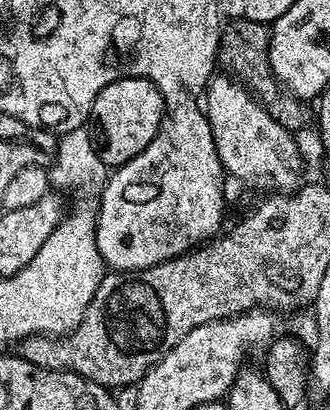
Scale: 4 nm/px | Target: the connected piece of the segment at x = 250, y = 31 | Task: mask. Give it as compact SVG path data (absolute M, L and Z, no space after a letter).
M245 19L227 20L220 33L218 63L225 72L231 73L237 80L256 79L255 94L270 113L270 117L274 117L274 121L278 121L278 125L282 125L288 131L299 133L303 127L308 127L311 123L313 126L314 111L313 108L312 111L308 108L311 106L305 100L297 99L289 91L283 90L280 84L276 82L276 78L272 76L270 57L268 56L271 36L269 24L246 21Z

